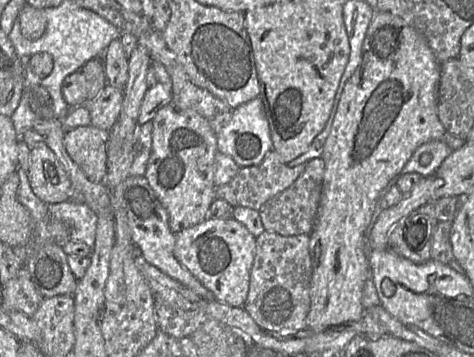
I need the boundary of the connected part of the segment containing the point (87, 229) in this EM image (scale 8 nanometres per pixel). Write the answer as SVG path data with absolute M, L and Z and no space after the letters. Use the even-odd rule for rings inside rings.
M72 200L47 204L50 217L66 223L71 230L71 241L83 242L92 250L96 240L97 214L84 202Z

